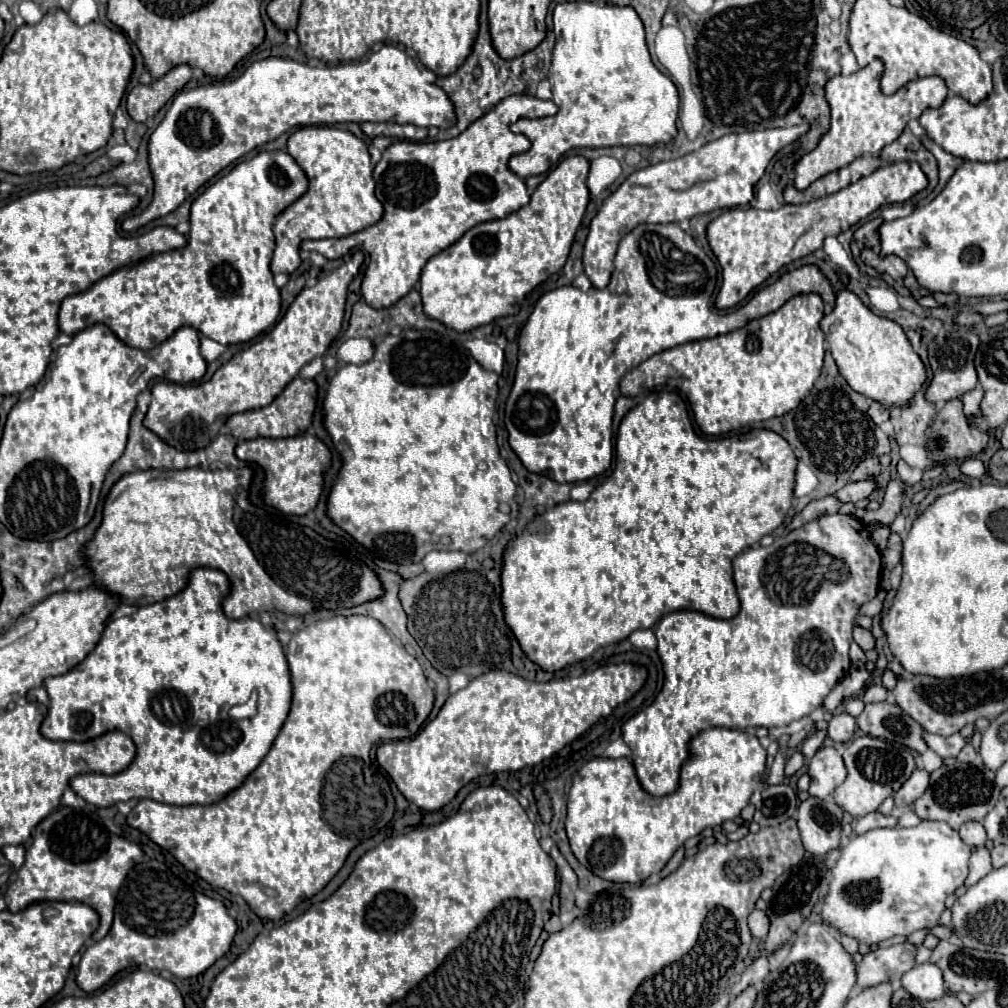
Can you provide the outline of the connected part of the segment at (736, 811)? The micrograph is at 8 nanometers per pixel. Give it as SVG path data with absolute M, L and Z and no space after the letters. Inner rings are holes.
M724 727L706 729L690 741L688 757L680 771L680 787L664 797L652 797L640 787L630 759L592 759L574 775L572 789L567 794L566 834L572 853L586 869L602 879L614 883L642 883L650 875L662 871L686 839L698 835L706 827L736 819L748 805L754 789L762 785L765 770L766 749L760 741L754 735Z

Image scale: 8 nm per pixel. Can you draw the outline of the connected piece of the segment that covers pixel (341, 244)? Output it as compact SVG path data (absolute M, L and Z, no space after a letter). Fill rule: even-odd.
M512 95L502 99L500 103L490 109L490 113L482 115L478 121L474 121L464 133L460 133L454 139L448 141L436 141L436 143L414 143L414 141L398 141L392 143L384 153L378 165L374 167L374 183L376 183L376 197L384 205L384 217L372 227L366 227L358 233L352 233L348 237L340 239L320 239L320 241L302 241L300 249L304 251L316 251L324 255L328 260L338 259L354 245L360 245L362 251L370 255L370 263L366 267L364 279L362 279L362 295L366 303L374 309L390 307L400 297L404 297L420 279L420 271L426 265L426 261L452 243L456 243L468 229L472 229L478 223L502 219L520 207L524 207L530 197L524 185L524 179L520 179L516 173L508 169L508 159L516 153L524 153L530 149L530 141L524 137L518 137L510 131L510 125L516 123L520 117L538 117L538 115L556 115L558 107L554 107L552 101L542 101L532 95Z

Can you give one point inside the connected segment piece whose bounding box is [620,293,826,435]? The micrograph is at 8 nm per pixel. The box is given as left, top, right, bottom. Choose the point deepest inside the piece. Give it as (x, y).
(763, 370)

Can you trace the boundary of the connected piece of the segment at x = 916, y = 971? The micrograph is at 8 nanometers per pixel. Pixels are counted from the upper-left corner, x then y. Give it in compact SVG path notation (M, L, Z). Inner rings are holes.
M932 963L914 965L902 975L902 987L920 1001L932 1001L946 995L942 971Z

